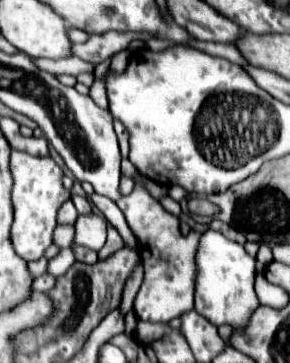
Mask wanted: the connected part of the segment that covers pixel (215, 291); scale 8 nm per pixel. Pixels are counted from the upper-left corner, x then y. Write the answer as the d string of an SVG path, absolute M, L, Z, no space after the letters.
M205 231L197 251L197 287L195 287L195 311L209 319L215 327L231 325L233 331L249 325L249 315L259 307L253 291L255 281L255 259L247 255L243 245L227 239L219 231Z

